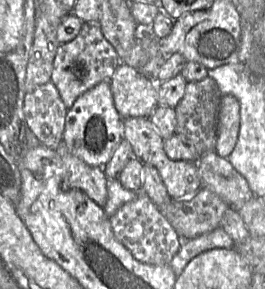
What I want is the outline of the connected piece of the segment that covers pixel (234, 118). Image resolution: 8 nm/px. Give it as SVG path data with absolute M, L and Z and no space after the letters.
M232 95L221 97L217 123L217 139L214 152L227 158L233 151L240 127L240 104Z

